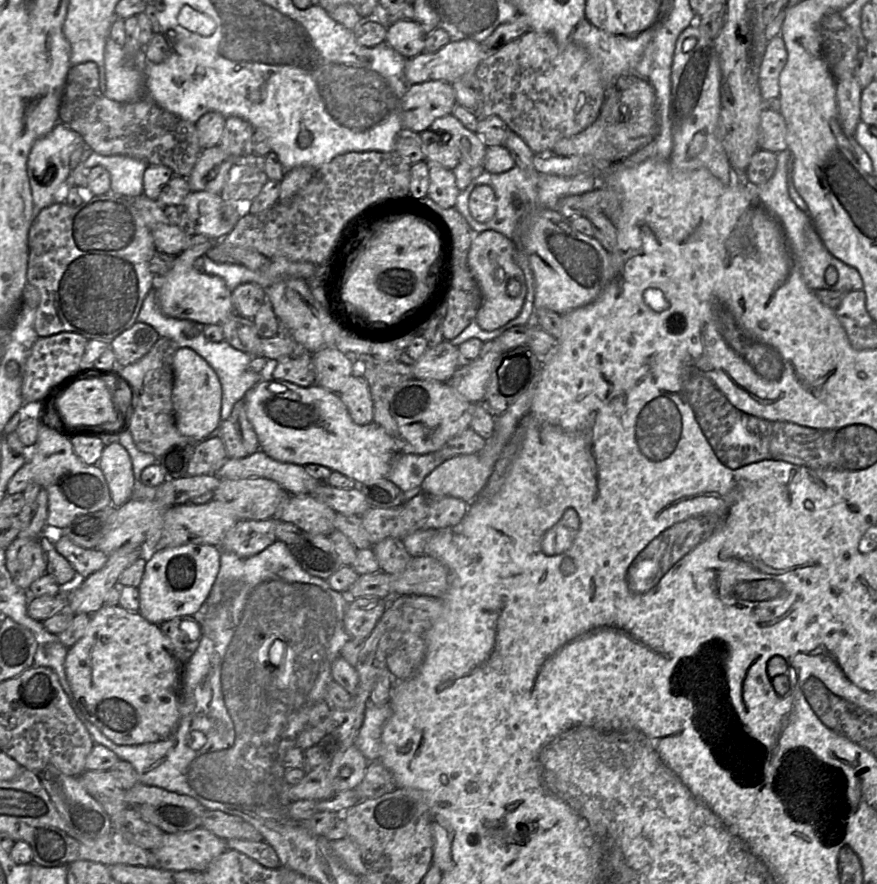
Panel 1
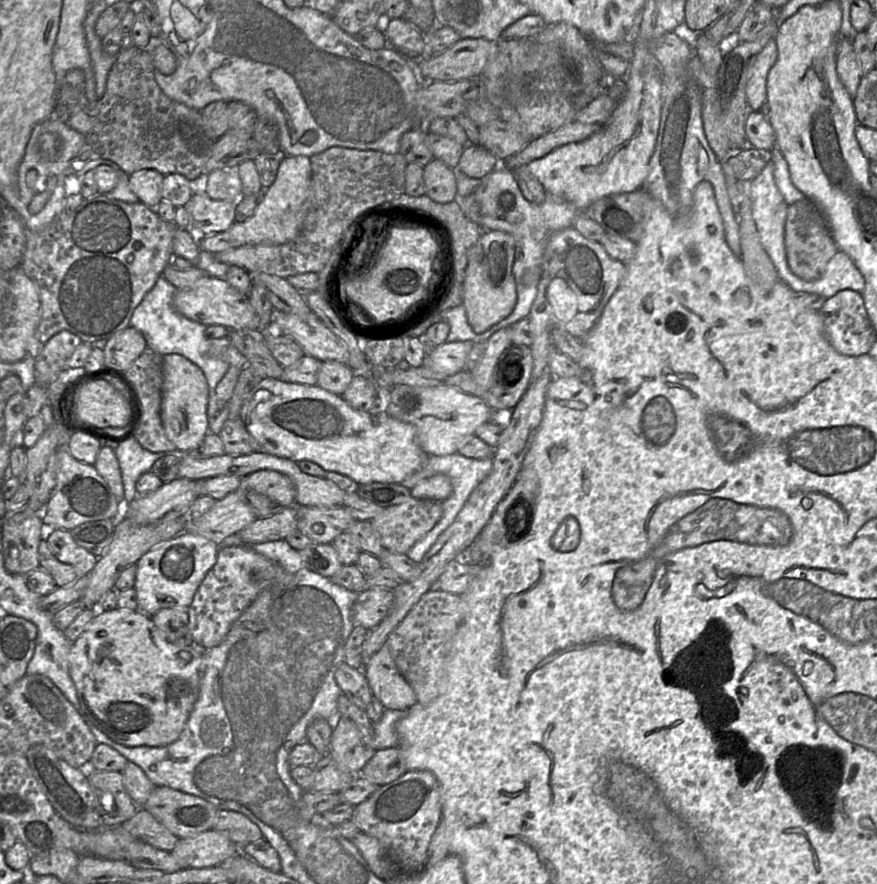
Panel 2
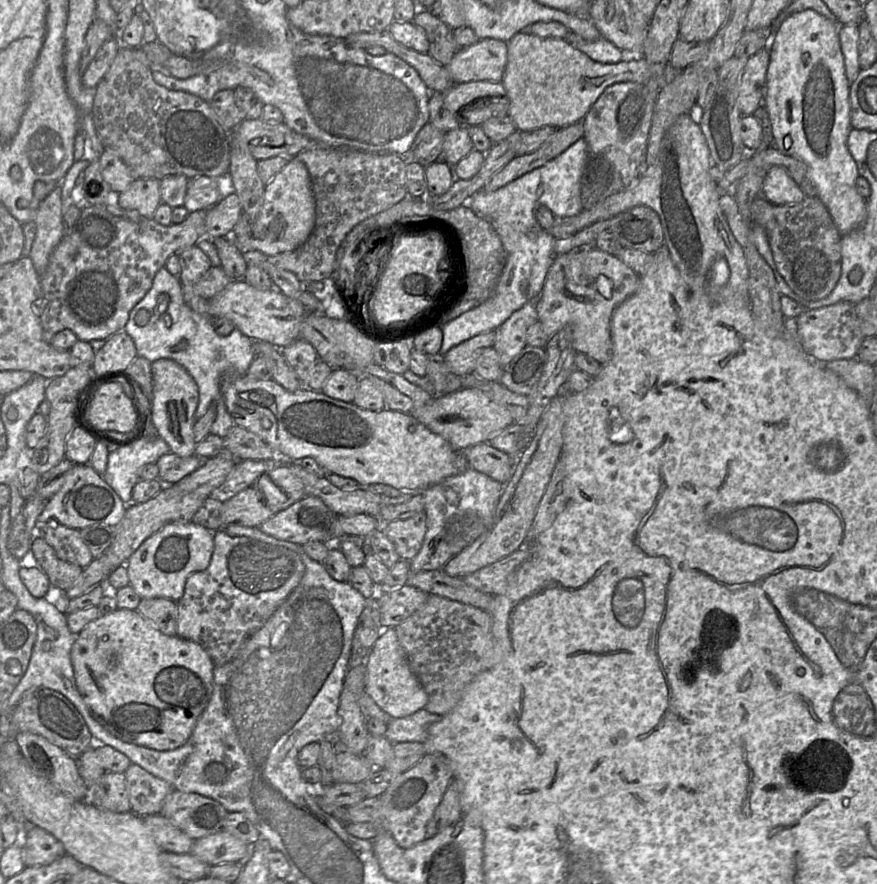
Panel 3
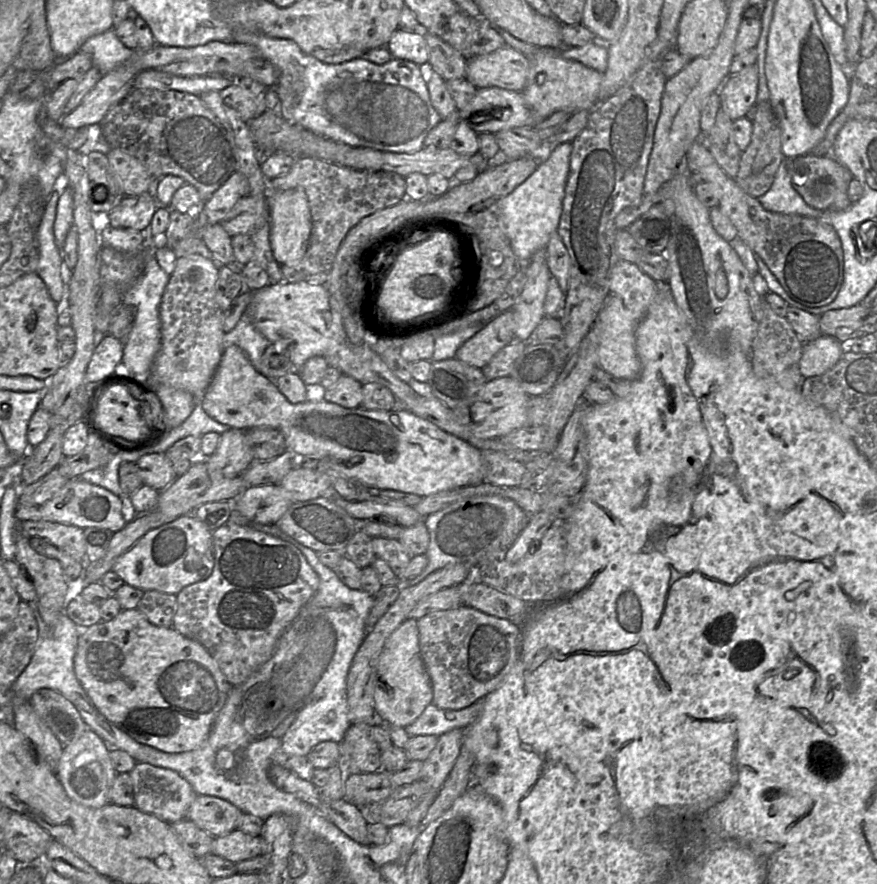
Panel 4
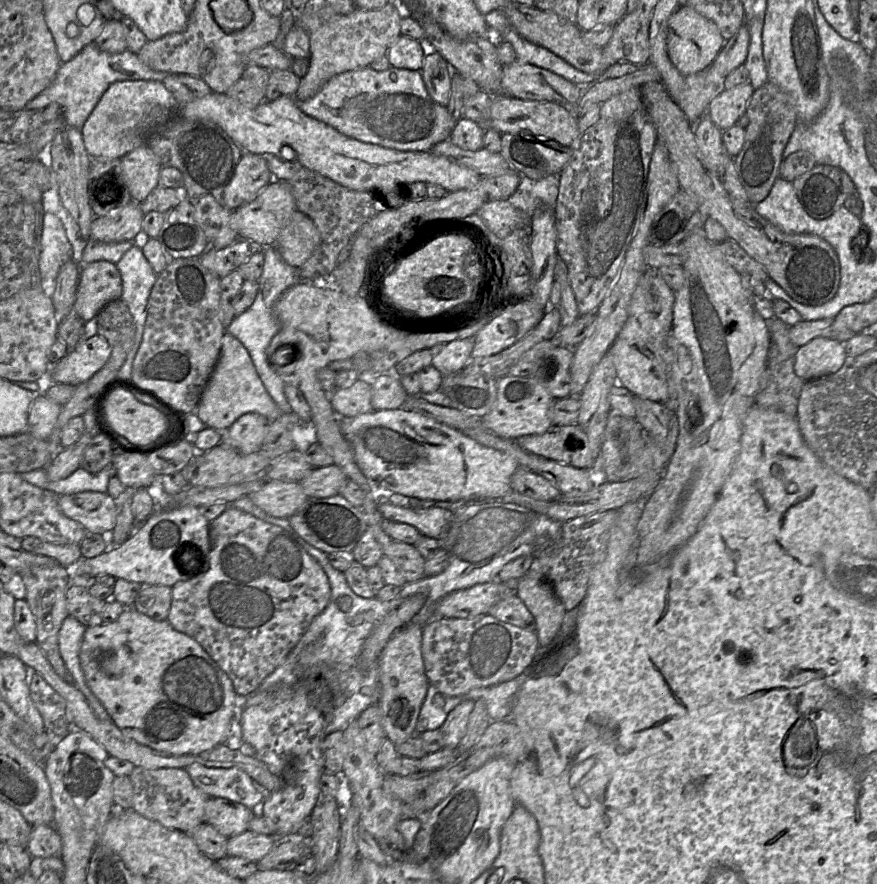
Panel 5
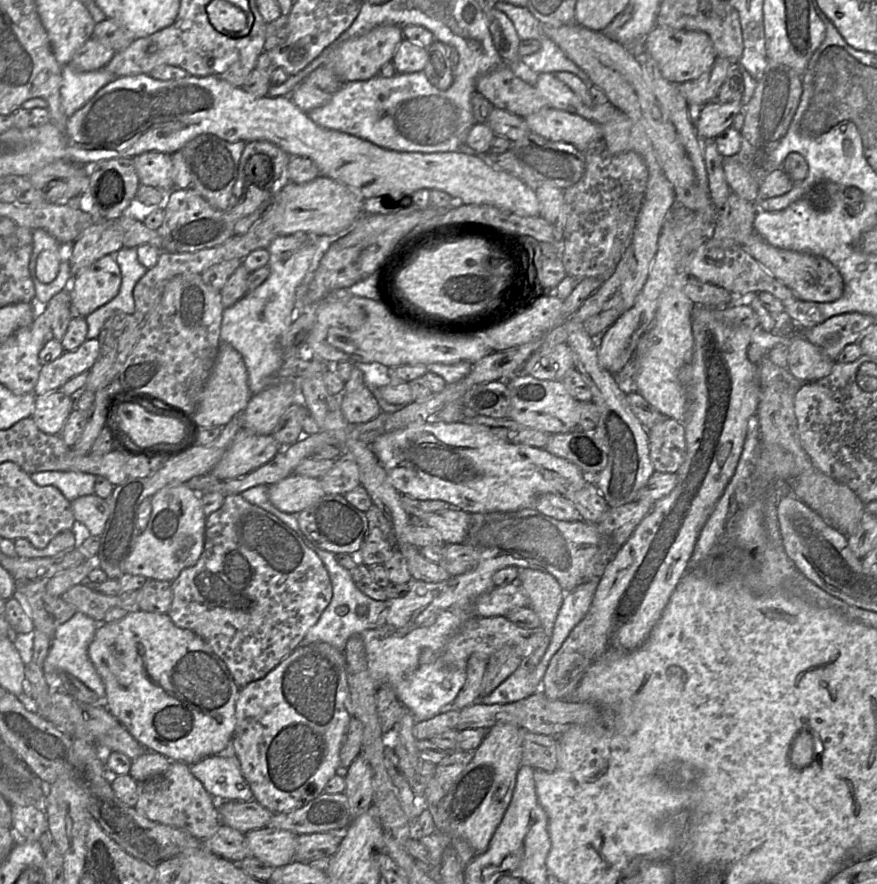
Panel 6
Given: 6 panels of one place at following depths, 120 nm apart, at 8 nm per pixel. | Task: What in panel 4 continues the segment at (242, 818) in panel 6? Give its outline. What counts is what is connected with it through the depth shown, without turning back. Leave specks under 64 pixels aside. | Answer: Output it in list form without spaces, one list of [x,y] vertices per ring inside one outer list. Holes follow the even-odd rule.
[[[197,795],[192,802],[187,819],[213,837],[232,832],[243,812],[227,800],[208,795]]]

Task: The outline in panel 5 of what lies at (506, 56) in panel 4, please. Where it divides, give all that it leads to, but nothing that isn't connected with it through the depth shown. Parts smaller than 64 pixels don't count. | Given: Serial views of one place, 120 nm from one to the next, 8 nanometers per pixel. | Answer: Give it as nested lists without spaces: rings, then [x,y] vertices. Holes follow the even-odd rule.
[[[518,61],[505,66],[501,81],[503,94],[523,100],[566,105],[563,97],[545,81],[543,72],[543,68]]]

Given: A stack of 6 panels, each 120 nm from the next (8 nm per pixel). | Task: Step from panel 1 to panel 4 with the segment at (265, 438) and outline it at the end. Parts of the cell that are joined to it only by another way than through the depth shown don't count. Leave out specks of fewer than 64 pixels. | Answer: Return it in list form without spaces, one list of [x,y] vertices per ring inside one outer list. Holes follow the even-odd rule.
[[[231,345],[224,349],[218,368],[216,369],[211,384],[206,390],[205,395],[203,397],[202,407],[208,416],[231,428],[241,430],[249,430],[253,428],[277,429],[284,435],[288,450],[291,451],[293,454],[317,458],[320,461],[326,463],[327,467],[331,470],[331,472],[324,473],[340,477],[346,477],[350,479],[356,479],[378,490],[386,489],[396,490],[400,492],[416,494],[421,497],[426,497],[432,494],[436,494],[443,491],[449,491],[464,486],[478,485],[485,481],[485,465],[482,459],[481,451],[478,448],[469,444],[468,442],[460,439],[459,437],[456,437],[444,431],[435,424],[425,419],[422,419],[413,414],[412,412],[408,411],[407,409],[399,406],[397,406],[396,409],[389,411],[367,410],[362,406],[358,408],[345,408],[340,405],[327,402],[324,399],[321,401],[307,400],[303,403],[292,404],[280,392],[275,381],[270,380],[269,378],[262,375],[259,371],[257,371],[251,364],[245,352],[236,345]]]

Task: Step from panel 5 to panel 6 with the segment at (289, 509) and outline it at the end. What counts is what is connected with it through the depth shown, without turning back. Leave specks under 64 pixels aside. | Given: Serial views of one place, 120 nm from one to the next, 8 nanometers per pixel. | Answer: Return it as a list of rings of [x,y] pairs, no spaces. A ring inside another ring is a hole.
[[[292,474],[269,486],[269,500],[280,511],[298,514],[312,506],[325,492],[320,479]]]

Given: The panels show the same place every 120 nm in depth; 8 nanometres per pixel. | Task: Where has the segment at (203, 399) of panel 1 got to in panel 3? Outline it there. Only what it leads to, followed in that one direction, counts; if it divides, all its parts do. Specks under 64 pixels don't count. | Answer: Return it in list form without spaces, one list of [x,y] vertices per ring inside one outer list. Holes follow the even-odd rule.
[[[162,358],[152,363],[153,395],[151,404],[151,422],[156,433],[170,447],[170,451],[179,457],[195,455],[193,427],[196,422],[195,411],[199,402],[198,386],[193,377],[176,361]]]

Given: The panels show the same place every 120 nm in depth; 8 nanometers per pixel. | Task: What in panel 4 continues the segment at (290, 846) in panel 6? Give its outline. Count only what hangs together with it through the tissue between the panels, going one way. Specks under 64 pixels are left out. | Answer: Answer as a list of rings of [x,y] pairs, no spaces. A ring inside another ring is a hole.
[[[235,829],[225,835],[214,837],[211,853],[237,863],[267,853],[267,844],[262,836],[251,836]]]

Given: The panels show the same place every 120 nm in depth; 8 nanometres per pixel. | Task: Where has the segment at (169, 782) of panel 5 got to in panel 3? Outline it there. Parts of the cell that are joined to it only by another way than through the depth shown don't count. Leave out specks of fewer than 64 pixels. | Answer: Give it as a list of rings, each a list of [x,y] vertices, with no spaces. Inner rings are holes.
[[[137,764],[129,766],[125,778],[131,811],[141,817],[159,814],[172,786]]]

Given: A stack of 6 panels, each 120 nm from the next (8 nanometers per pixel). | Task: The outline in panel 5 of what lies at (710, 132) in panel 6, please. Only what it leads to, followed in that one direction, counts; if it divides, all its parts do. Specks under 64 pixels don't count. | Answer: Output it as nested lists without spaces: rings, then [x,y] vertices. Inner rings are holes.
[[[750,82],[723,89],[711,100],[706,114],[718,128],[727,130],[745,114],[754,90]]]

